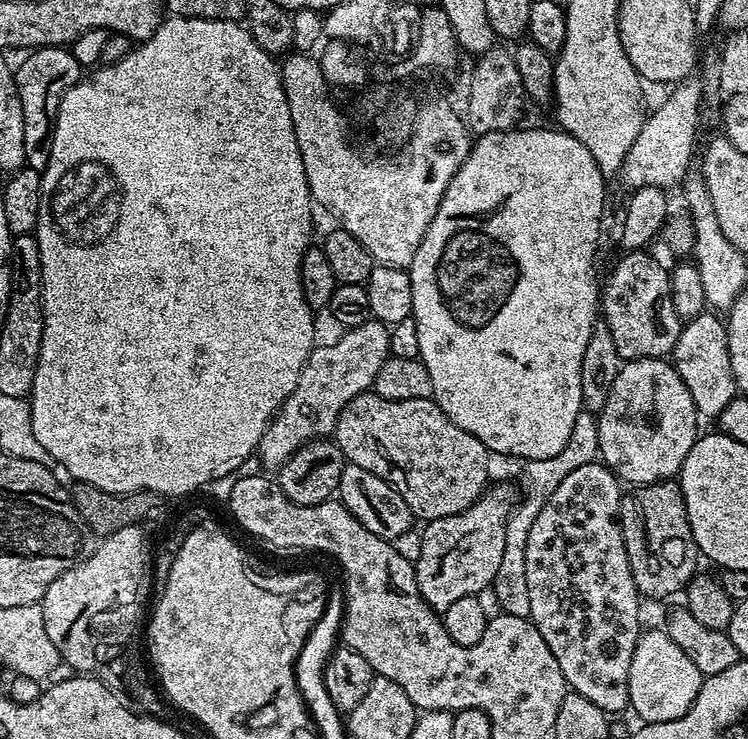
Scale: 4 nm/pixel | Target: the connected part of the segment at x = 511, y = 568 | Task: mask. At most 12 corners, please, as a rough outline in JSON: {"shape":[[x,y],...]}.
{"shape":[[581,409],[554,458],[523,463],[492,587],[505,615],[529,617],[526,540],[550,494],[599,457],[597,415]]}

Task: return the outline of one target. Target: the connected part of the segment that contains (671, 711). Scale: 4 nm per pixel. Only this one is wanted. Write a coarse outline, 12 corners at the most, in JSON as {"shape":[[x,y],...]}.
{"shape":[[641,631],[631,711],[682,718],[704,677],[667,631]]}

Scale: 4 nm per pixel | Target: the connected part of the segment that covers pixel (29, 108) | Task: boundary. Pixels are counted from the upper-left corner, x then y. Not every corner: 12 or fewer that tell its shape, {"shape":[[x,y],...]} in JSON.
{"shape":[[64,46],[14,68],[27,167],[43,174],[52,128],[82,66]]}

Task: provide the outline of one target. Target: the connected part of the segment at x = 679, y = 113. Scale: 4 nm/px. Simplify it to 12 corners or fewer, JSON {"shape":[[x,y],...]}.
{"shape":[[649,111],[622,169],[629,189],[679,185],[700,113]]}

